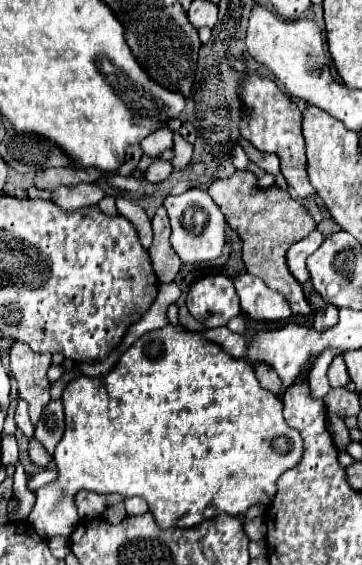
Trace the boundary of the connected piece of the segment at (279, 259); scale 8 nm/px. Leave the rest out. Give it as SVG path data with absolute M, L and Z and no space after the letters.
M235 171L227 179L217 179L207 189L207 193L221 207L221 211L225 211L229 227L239 235L241 245L243 245L243 261L245 261L247 273L261 277L271 289L279 291L287 299L295 315L311 313L311 307L305 301L299 281L289 273L289 267L287 267L289 247L301 241L313 229L317 229L309 211L303 205L299 205L299 201L295 201L279 185L259 187L257 175L251 171Z

